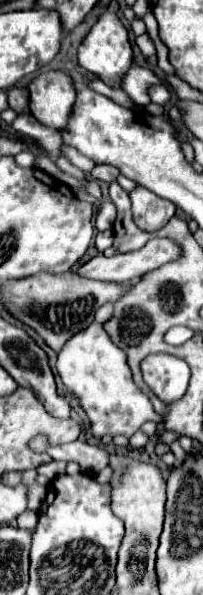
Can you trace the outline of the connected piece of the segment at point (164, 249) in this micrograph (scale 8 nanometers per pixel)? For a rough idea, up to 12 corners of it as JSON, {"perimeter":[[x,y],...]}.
{"perimeter":[[171,239],[113,257],[99,253],[77,273],[129,283],[175,257]]}

